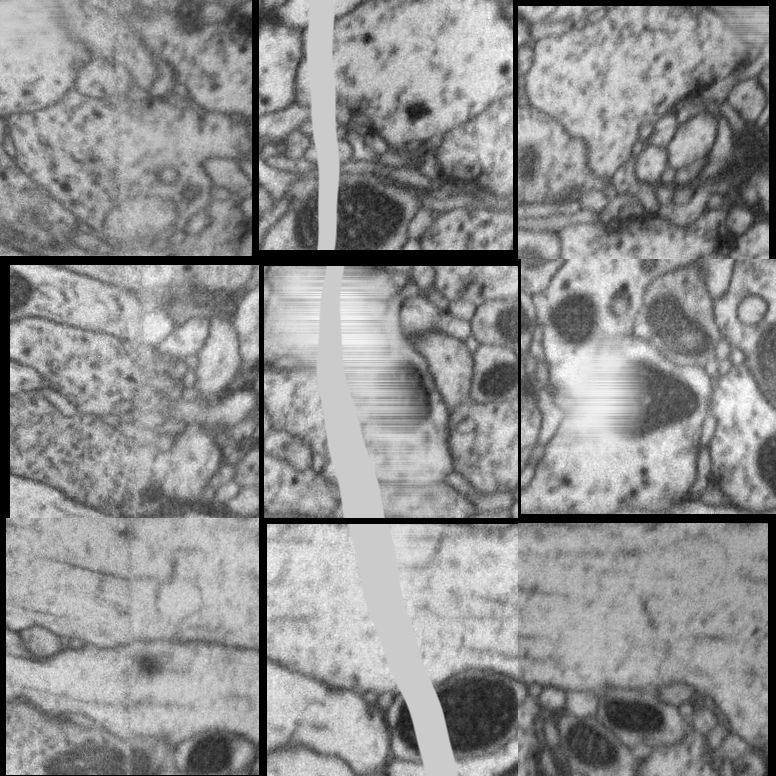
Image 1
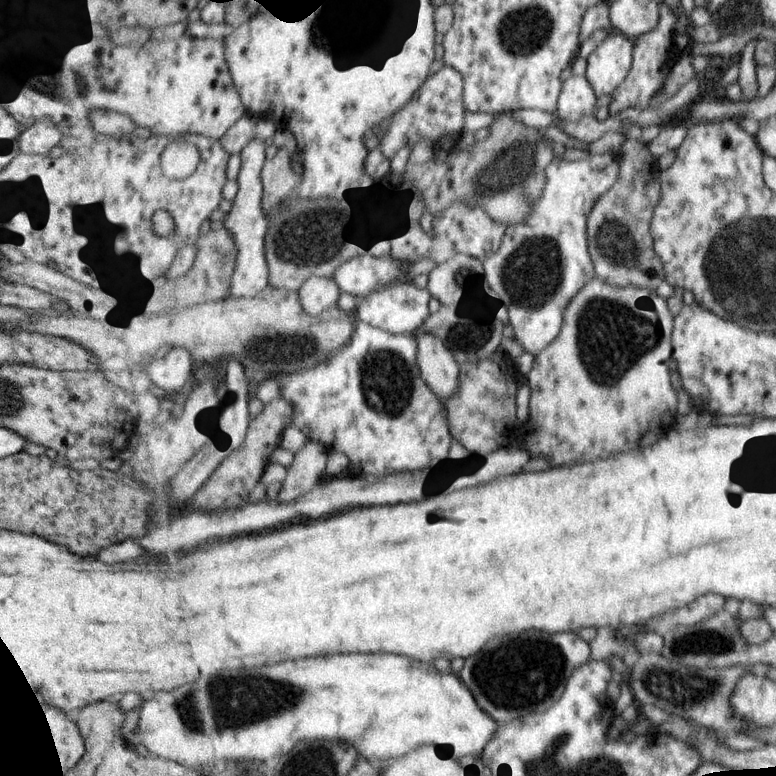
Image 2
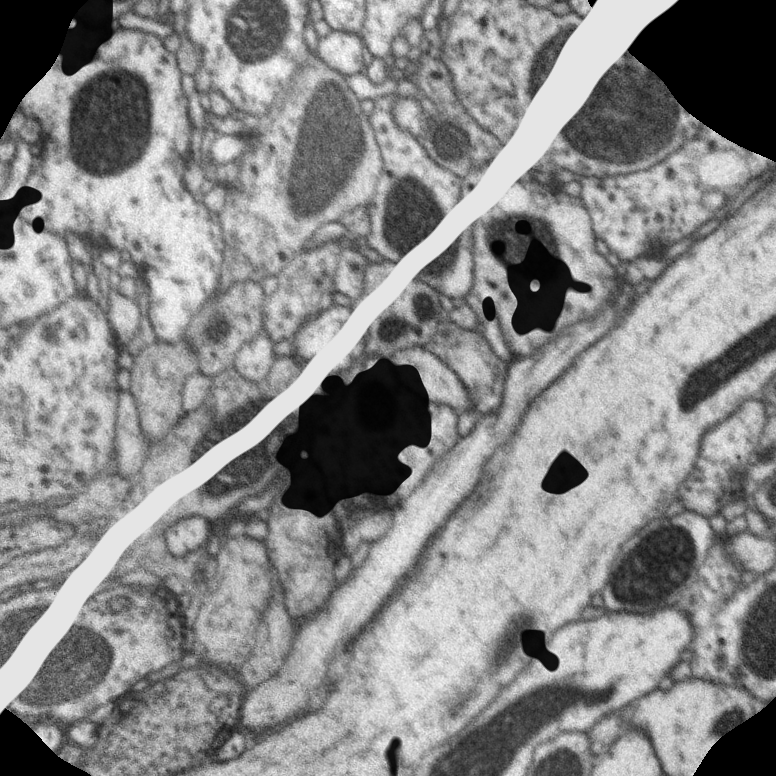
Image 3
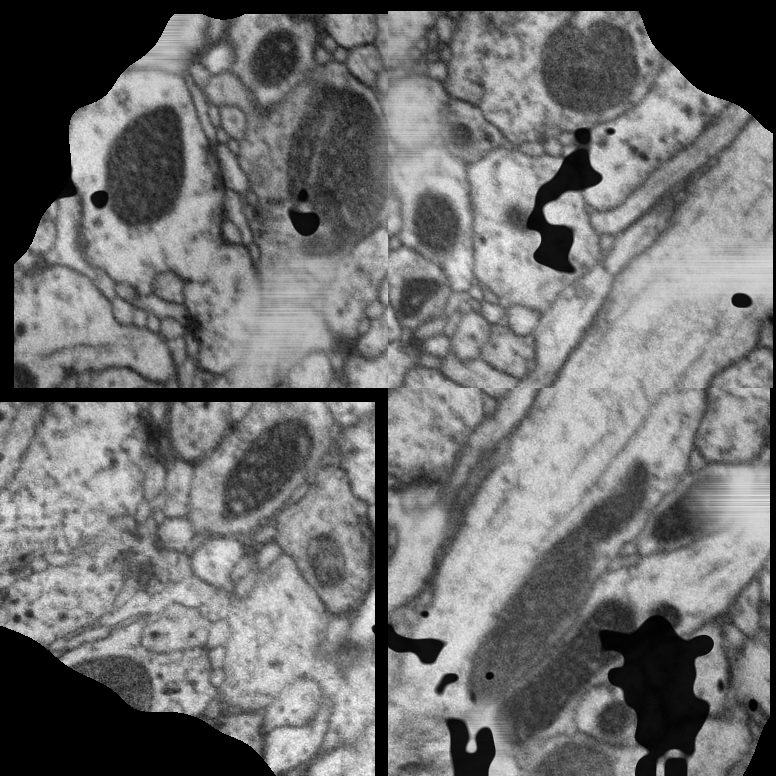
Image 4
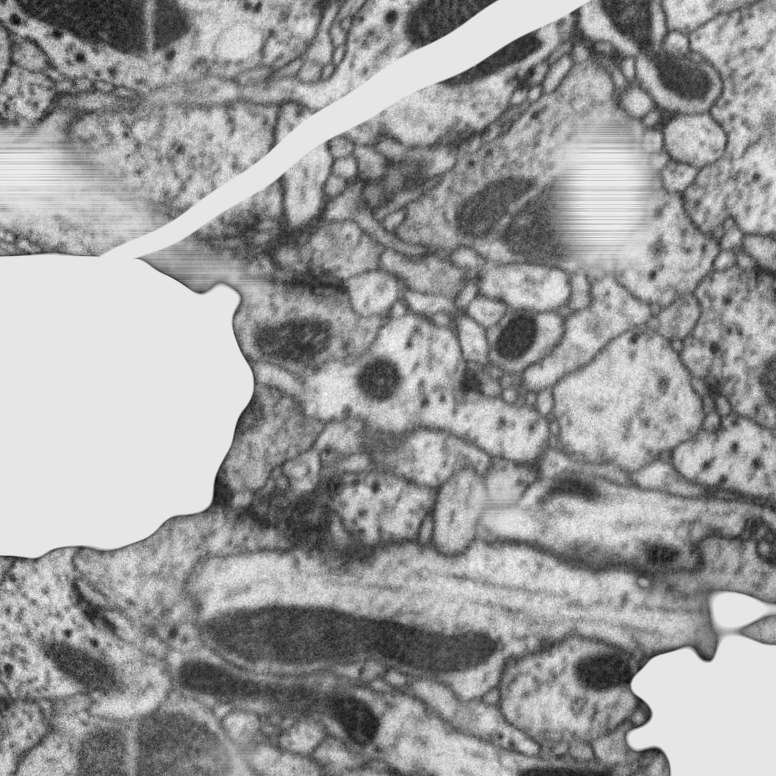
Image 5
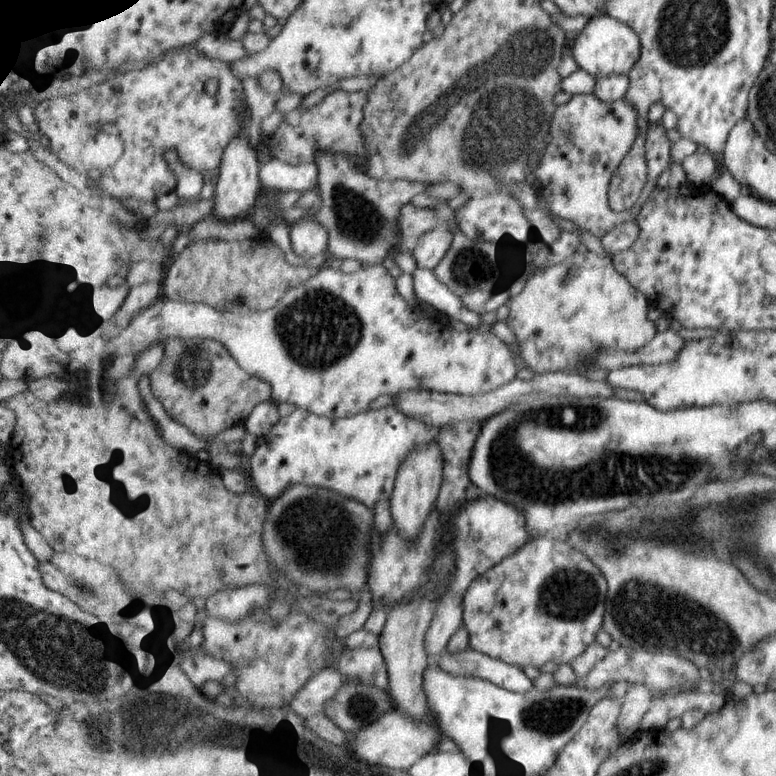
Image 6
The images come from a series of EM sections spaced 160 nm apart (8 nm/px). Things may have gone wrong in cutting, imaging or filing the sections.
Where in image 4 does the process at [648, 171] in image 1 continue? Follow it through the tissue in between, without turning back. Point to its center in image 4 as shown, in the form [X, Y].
[366, 61]

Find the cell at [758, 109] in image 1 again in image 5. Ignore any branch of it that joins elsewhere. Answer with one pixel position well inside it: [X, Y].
[612, 8]

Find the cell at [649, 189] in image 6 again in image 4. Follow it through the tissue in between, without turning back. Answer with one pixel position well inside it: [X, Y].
[415, 107]

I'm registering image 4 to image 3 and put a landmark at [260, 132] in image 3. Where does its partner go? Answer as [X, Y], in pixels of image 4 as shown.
[289, 165]

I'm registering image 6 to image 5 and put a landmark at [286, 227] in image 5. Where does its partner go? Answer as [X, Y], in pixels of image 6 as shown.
[217, 182]

